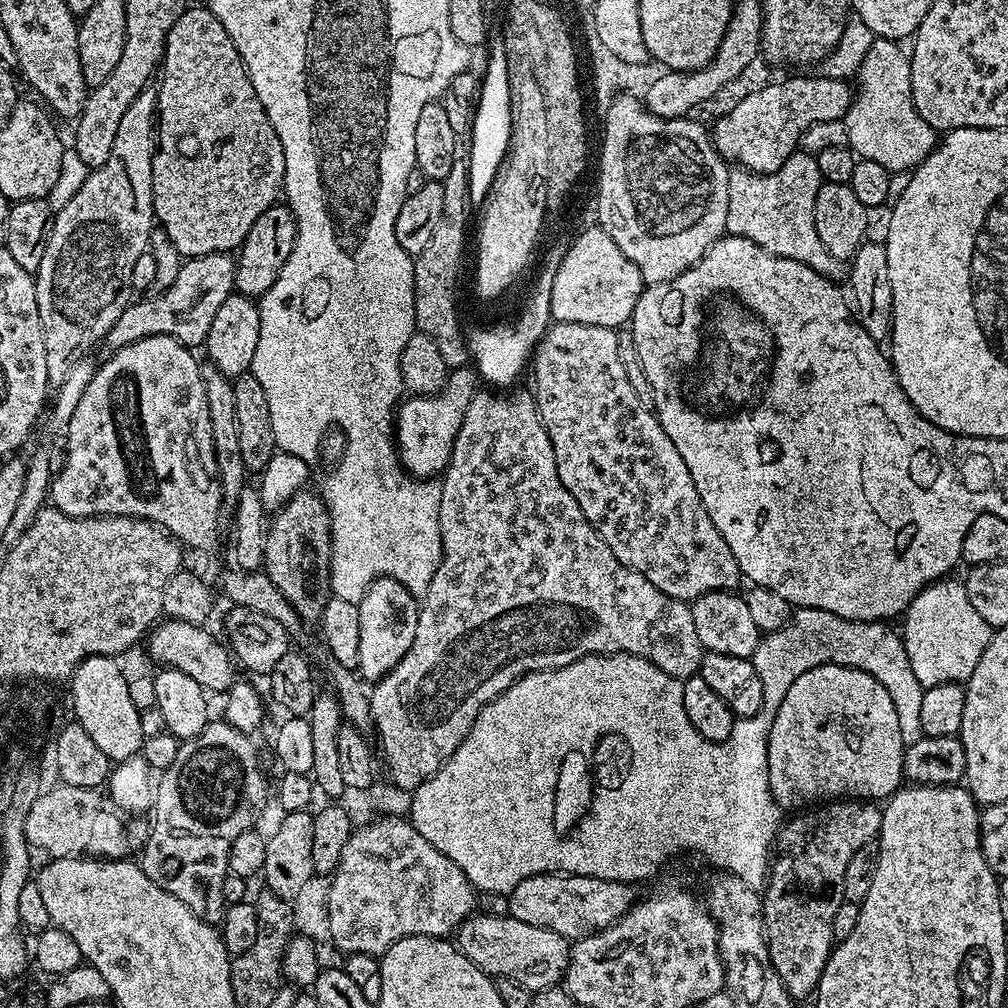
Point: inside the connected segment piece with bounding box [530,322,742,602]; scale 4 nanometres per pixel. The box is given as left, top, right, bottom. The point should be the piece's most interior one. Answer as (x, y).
(629, 481)

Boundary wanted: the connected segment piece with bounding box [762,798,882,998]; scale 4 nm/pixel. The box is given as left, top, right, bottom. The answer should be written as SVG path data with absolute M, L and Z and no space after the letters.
M841 798L793 816L796 817L789 824L787 821L776 834L775 843L778 847L771 857L768 879L762 889L762 913L769 960L791 996L801 998L800 996L811 997L815 993L816 986L822 978L822 970L828 957L832 955L834 914L838 914L838 906L846 902L842 890L846 866L850 858L854 858L854 850L879 837L882 811L872 802Z

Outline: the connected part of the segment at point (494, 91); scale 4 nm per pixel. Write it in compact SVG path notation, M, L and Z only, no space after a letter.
M499 41L493 44L490 56L486 64L485 72L482 72L480 84L479 104L475 110L475 120L468 138L468 198L473 207L481 207L488 196L489 188L493 184L494 175L497 174L509 146L511 134L511 94L508 78L508 55L505 45Z

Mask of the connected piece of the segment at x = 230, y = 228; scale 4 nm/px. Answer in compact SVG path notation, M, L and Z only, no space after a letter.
M207 6L185 7L164 43L162 75L156 93L156 153L152 159L155 223L170 234L170 242L174 242L181 257L231 253L239 249L259 216L277 203L285 170L282 142L278 142L274 126L270 126L262 102L258 102L258 94L230 34L226 34L226 26Z

